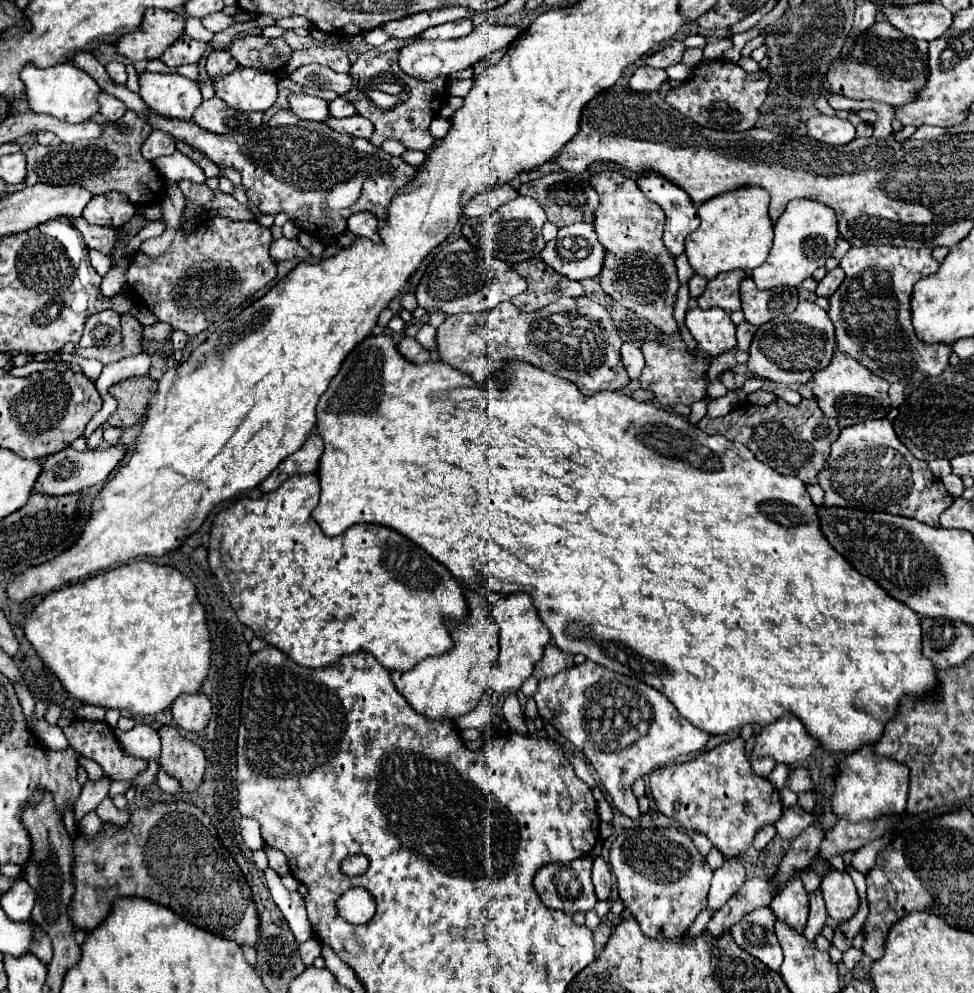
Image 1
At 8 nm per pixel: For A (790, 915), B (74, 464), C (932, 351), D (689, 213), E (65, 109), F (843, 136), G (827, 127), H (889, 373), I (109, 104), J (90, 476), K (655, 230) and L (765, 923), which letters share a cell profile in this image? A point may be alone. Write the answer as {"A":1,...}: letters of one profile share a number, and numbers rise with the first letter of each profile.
{"A":1,"B":2,"C":3,"D":4,"E":5,"F":6,"G":6,"H":3,"I":7,"J":2,"K":8,"L":9}

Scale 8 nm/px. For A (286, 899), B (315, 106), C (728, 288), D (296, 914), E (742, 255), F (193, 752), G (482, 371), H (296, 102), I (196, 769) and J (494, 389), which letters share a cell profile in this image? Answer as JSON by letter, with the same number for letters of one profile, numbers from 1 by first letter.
{"A":1,"B":2,"C":3,"D":1,"E":4,"F":5,"G":6,"H":2,"I":5,"J":7}

